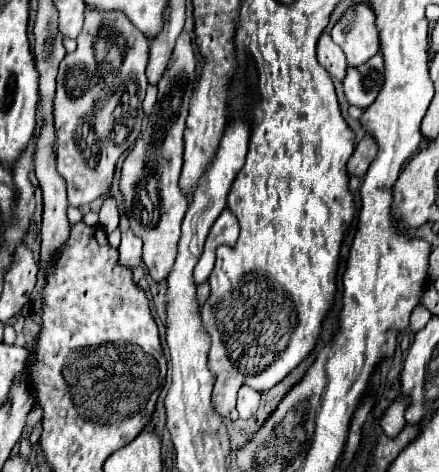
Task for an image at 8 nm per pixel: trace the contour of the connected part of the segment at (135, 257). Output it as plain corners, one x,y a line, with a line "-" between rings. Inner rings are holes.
121,217
119,223
123,237
121,237
121,247
118,248
119,263
127,265
129,269
141,267
143,265
143,241
131,231
127,217

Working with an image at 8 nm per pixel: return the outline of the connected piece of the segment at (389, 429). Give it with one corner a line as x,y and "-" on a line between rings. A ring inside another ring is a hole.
397,395
395,401
389,405
389,409
381,421
381,427
389,437
397,437
401,433
401,429
407,425
407,421
405,421
407,401
409,399
405,395

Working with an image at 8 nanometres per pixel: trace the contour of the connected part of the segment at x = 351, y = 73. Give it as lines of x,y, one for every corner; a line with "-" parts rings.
381,53
371,57
365,65
347,67
347,75
343,81
347,101
363,109
369,107
381,91
383,77
385,77
385,69
383,69

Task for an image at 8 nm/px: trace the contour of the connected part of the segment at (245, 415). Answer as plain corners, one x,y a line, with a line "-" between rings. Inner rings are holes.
241,387
239,389
239,397
237,397
237,411
239,411
239,417
241,419
249,419
251,415
255,415
257,407
259,407
259,399
261,399
261,393
251,389
251,387

